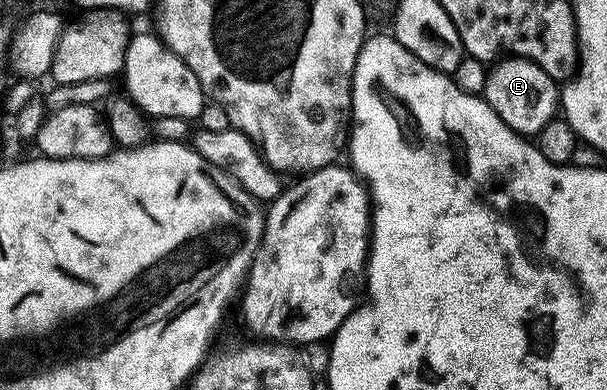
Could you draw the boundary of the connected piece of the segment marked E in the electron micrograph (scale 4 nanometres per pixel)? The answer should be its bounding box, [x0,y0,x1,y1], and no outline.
[482,56,560,139]

